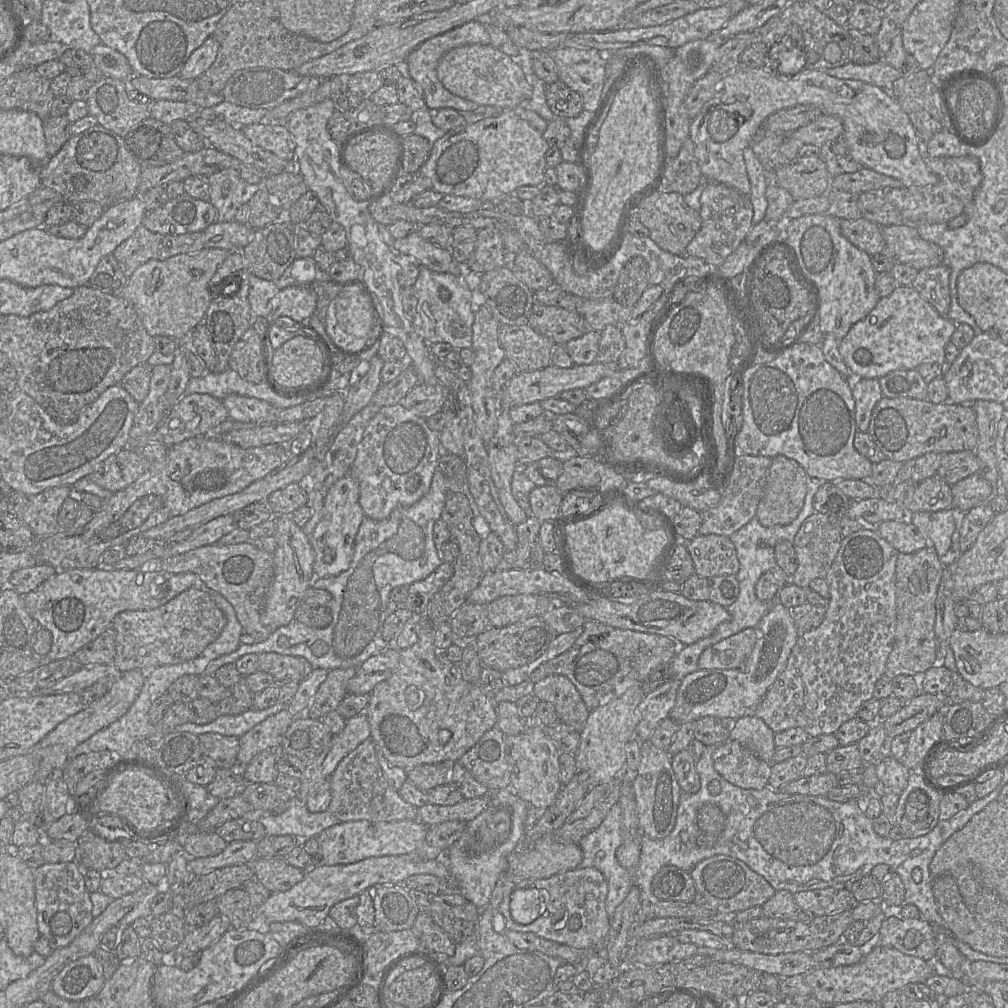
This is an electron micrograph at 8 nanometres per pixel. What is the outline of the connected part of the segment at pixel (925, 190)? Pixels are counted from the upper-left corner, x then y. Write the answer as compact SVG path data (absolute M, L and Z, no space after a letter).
M974 153L962 157L930 158L925 161L929 170L939 178L936 185L883 189L886 200L900 211L904 219L903 225L918 227L925 223L947 223L963 213L982 183L980 161Z

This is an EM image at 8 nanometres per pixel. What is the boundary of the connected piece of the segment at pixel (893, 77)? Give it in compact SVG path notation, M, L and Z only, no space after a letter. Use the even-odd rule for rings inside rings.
M884 60L866 65L850 62L840 67L820 71L838 79L860 80L882 88L891 95L894 82L903 76L901 71L891 67Z

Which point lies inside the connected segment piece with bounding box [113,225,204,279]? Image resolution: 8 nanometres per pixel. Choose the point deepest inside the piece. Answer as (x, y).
(143, 245)

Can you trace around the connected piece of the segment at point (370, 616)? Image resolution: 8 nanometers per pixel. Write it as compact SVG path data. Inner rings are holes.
M436 469L429 491L415 504L395 508L384 520L373 520L365 516L355 537L354 554L348 569L337 576L315 578L312 582L312 587L326 590L331 594L329 608L332 622L326 628L314 628L293 619L288 625L279 627L275 633L283 636L279 638L278 644L286 647L281 649L281 654L303 657L313 668L330 671L358 668L368 658L386 649L389 644L382 638L382 629L387 617L386 607L391 590L400 585L410 585L425 579L443 562L435 546L433 529L435 522L441 517L446 494L446 477L441 470Z

